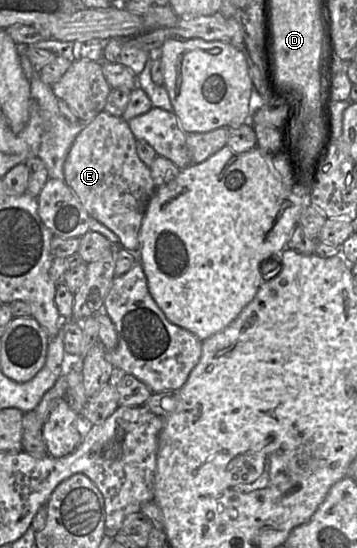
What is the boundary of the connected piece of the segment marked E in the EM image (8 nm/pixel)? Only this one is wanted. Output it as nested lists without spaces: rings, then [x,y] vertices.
[[[106,111],[100,112],[96,117],[94,117],[92,120],[90,120],[84,128],[79,132],[79,134],[76,136],[69,153],[67,155],[67,158],[64,162],[63,166],[63,173],[64,173],[64,181],[69,186],[69,188],[72,190],[72,192],[75,194],[75,196],[78,198],[80,203],[83,205],[83,207],[86,209],[88,215],[106,226],[108,229],[110,229],[117,237],[119,238],[119,246],[121,248],[124,248],[130,253],[137,253],[138,258],[138,250],[140,246],[140,229],[141,225],[146,213],[147,206],[149,204],[149,201],[153,195],[153,193],[156,190],[156,186],[154,184],[154,181],[151,177],[150,168],[146,166],[138,157],[137,150],[136,150],[136,139],[133,136],[129,124],[127,121],[125,121],[122,117],[115,117],[107,113]]]

